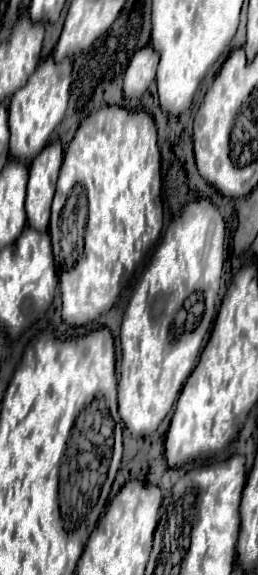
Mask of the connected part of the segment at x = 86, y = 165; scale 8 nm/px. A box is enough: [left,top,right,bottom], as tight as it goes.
[56,108,164,326]

